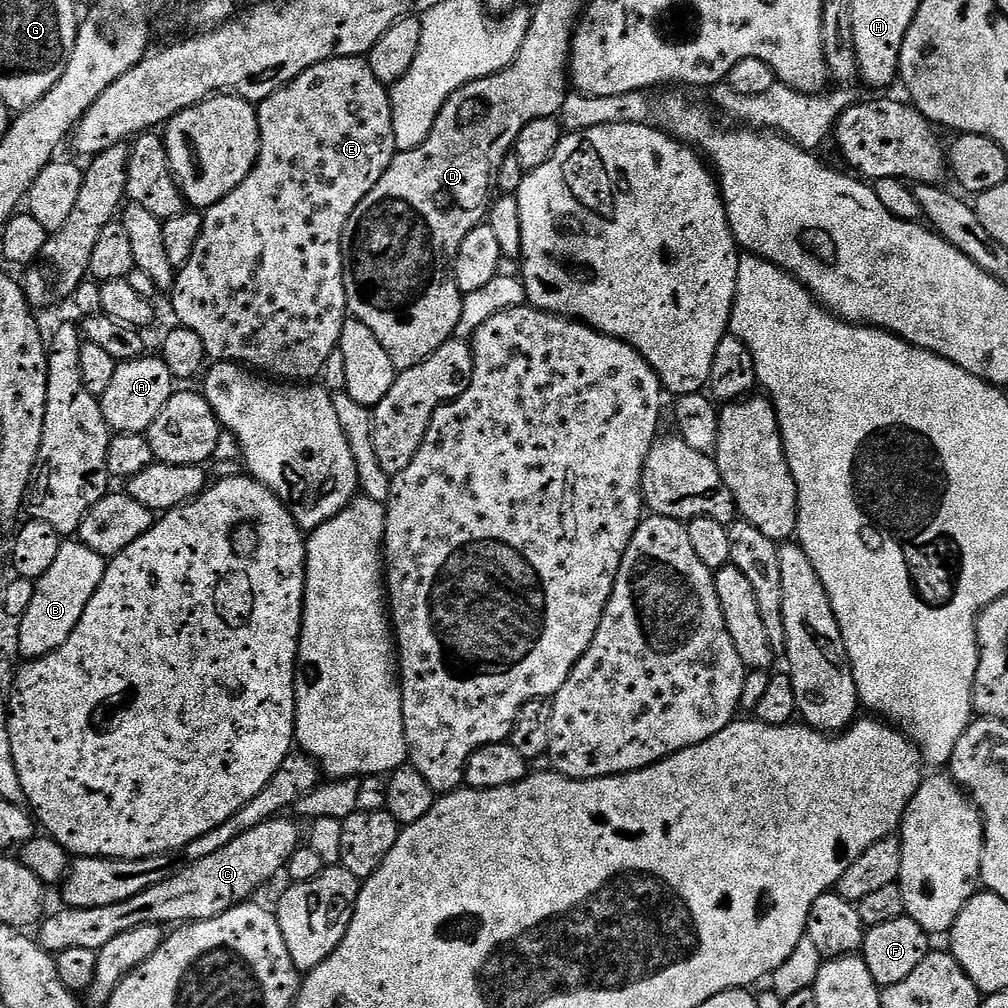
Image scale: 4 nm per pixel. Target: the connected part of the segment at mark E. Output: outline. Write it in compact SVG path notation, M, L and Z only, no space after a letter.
M343 56L337 60L327 60L315 64L298 78L294 78L284 88L279 88L270 98L259 101L256 117L260 127L260 153L250 174L226 198L222 198L204 213L202 234L190 262L176 273L176 283L170 289L172 312L177 316L179 327L194 330L202 338L205 357L212 362L231 362L243 364L260 374L279 378L284 382L312 382L323 373L327 359L340 346L340 335L346 317L349 315L346 286L344 285L344 251L342 234L350 214L358 210L358 202L378 186L382 174L396 157L396 139L394 138L394 118L392 117L392 98L389 89L370 70L367 59L358 56Z

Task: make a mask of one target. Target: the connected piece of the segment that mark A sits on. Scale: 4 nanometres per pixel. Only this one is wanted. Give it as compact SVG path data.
M151 354L139 356L137 360L121 360L114 370L114 378L106 394L98 397L100 409L109 429L117 432L147 433L149 426L162 414L162 406L170 402L174 391L174 378L162 358L156 360Z

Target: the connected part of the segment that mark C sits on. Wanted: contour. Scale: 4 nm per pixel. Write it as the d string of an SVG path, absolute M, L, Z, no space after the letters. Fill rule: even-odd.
M273 818L271 820L264 820L258 826L254 826L250 830L246 830L242 834L238 834L238 838L234 838L234 842L229 842L227 846L222 846L222 850L217 850L215 854L209 854L207 858L202 858L198 862L194 862L194 866L186 866L186 870L182 870L179 874L174 874L174 878L170 878L166 882L162 882L159 886L150 886L150 890L142 890L142 894L134 894L134 898L126 898L126 902L114 902L114 906L94 906L93 908L69 908L67 906L61 907L61 912L56 912L45 915L42 923L39 925L38 942L48 952L59 954L66 950L94 950L99 952L102 946L106 946L106 942L110 942L113 938L118 938L118 934L126 934L126 930L134 930L134 926L146 926L147 924L159 924L161 926L179 926L187 924L193 920L209 920L210 918L218 918L222 914L226 914L226 910L230 910L236 904L242 904L253 899L252 896L259 890L263 884L268 884L276 875L283 873L288 867L288 860L294 854L294 850L301 847L302 840L300 840L300 828L295 824L297 821L284 820L285 818Z

